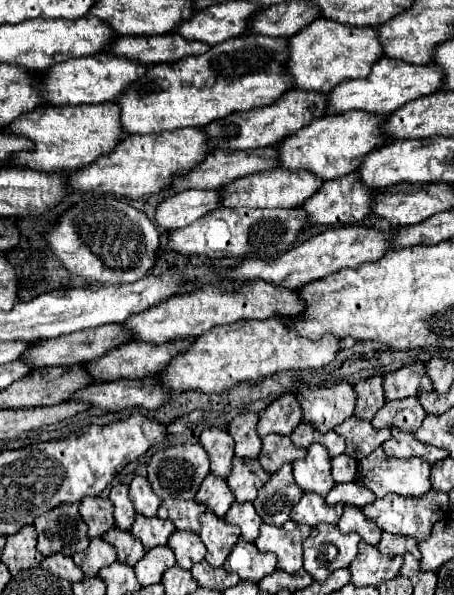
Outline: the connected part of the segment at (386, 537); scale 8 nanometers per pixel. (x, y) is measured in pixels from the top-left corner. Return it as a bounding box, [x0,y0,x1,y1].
[377,533,421,559]

